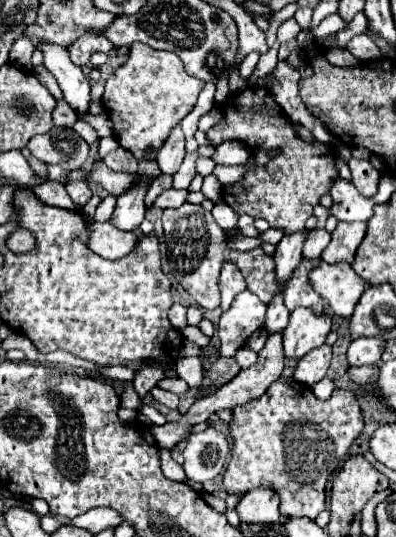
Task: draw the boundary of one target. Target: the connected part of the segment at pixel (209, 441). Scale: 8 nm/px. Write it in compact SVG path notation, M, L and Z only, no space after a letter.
M208 426L206 430L192 434L188 438L188 446L184 448L184 472L188 480L194 482L206 482L216 478L228 460L230 446L222 432L218 432L214 426Z

